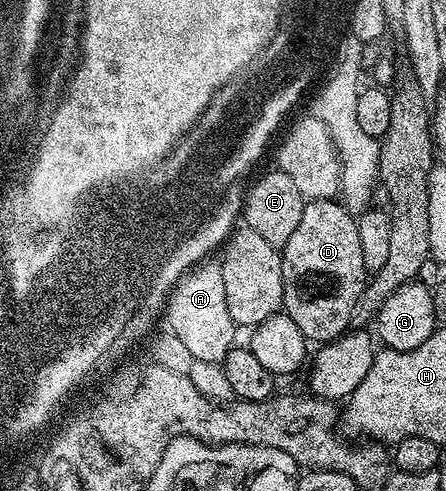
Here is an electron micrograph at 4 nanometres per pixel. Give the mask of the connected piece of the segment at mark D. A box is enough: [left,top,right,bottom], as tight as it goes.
[282,199,366,345]

